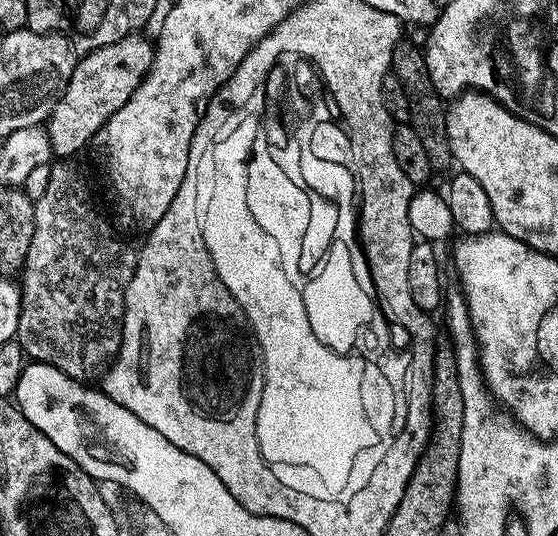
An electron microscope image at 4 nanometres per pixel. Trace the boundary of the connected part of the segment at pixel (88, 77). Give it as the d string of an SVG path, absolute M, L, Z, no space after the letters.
M134 34L119 38L119 42L111 42L102 48L96 48L93 52L86 52L77 61L77 69L71 74L71 82L67 86L61 101L53 108L47 121L47 131L51 138L54 157L73 158L76 152L87 149L93 143L93 136L135 94L135 90L141 84L141 80L153 68L153 50L155 44L148 35Z

